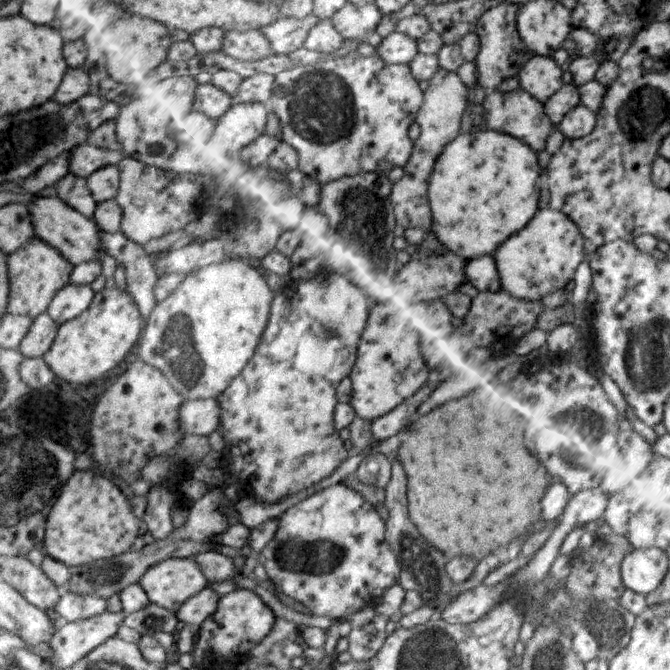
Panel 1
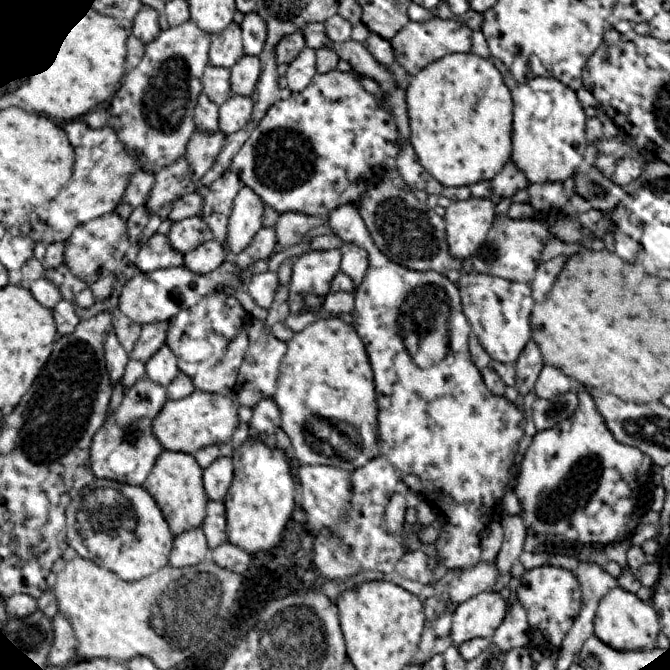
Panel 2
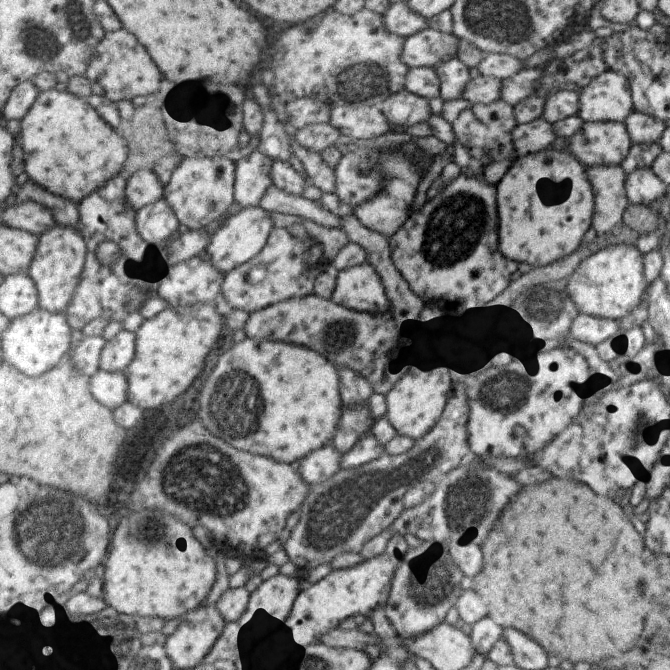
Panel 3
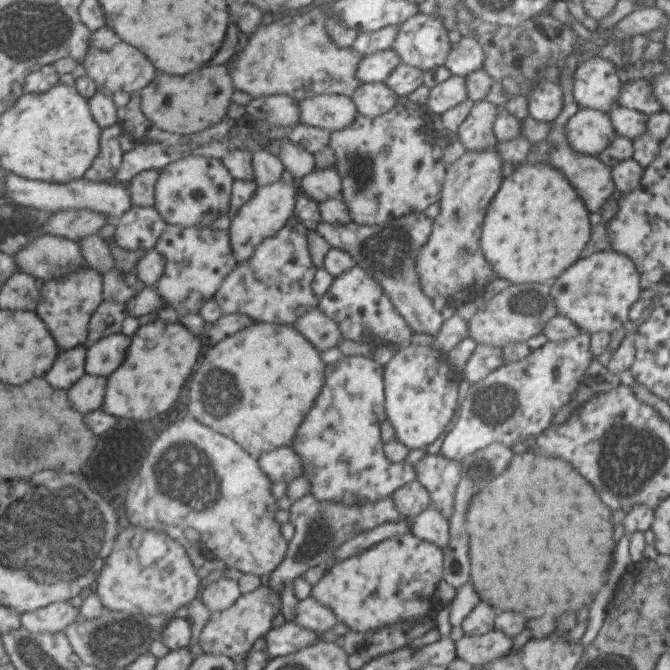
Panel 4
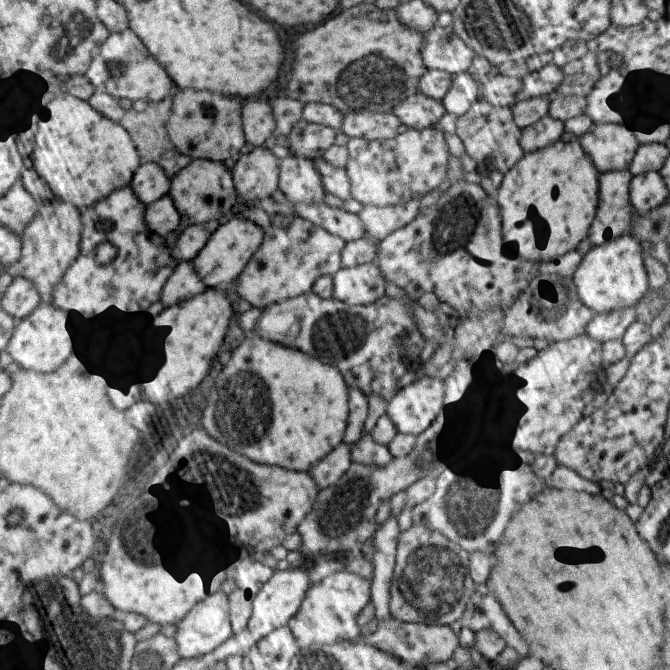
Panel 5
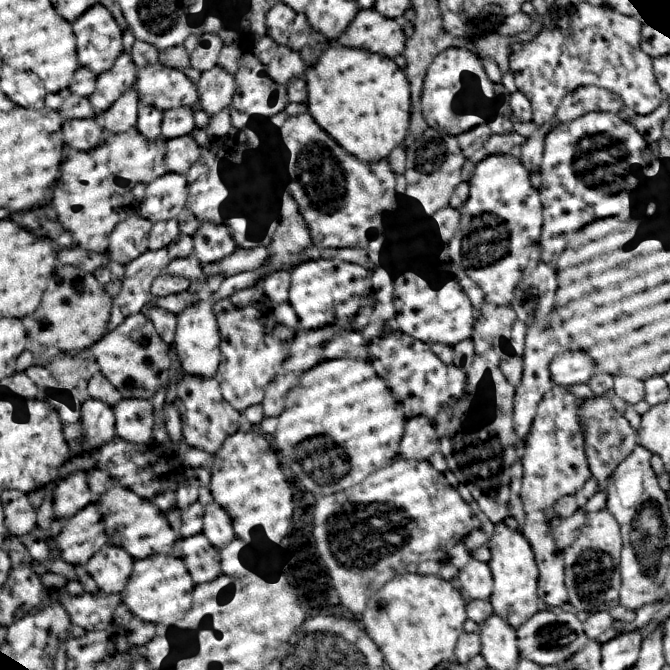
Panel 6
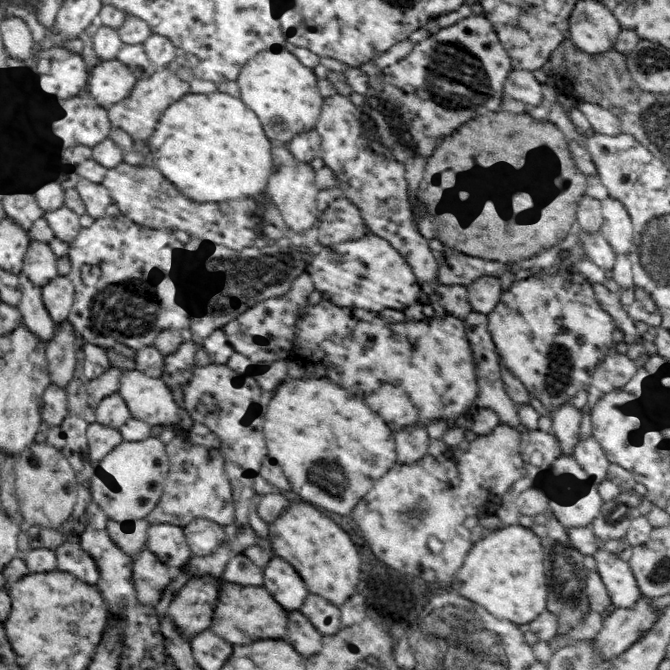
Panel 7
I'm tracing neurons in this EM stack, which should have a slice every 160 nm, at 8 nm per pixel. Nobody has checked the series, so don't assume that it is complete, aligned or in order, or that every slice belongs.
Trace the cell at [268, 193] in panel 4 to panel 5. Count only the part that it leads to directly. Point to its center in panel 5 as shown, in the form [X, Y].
[233, 245]

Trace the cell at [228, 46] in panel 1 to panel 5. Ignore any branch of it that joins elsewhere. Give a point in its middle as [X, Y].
[364, 125]

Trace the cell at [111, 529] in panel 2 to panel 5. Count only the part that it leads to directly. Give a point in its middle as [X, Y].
[44, 343]

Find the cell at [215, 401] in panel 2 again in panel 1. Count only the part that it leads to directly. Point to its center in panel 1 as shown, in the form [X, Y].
[78, 237]

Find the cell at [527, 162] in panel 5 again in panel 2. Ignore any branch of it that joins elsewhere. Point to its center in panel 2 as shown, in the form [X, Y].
[460, 114]

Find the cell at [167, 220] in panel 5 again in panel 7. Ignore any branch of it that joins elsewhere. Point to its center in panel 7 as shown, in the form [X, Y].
[169, 542]

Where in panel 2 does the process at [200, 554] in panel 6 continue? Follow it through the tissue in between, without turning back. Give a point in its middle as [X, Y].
[191, 547]

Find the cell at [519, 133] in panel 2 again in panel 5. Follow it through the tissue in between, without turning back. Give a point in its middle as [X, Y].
[613, 276]

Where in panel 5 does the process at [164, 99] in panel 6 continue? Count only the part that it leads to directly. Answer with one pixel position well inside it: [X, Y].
[463, 89]

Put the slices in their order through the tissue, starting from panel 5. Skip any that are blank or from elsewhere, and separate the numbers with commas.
5, 3, 6, 4, 7, 1, 2

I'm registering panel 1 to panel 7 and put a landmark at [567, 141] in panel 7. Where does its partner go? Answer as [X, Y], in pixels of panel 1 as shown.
[532, 553]

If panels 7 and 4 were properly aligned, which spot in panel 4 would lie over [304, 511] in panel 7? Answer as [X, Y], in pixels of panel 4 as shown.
[180, 366]

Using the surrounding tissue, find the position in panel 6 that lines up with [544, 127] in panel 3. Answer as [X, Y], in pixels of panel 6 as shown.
[293, 43]

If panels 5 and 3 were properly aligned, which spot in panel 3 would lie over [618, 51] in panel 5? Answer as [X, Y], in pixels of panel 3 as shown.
[618, 51]

